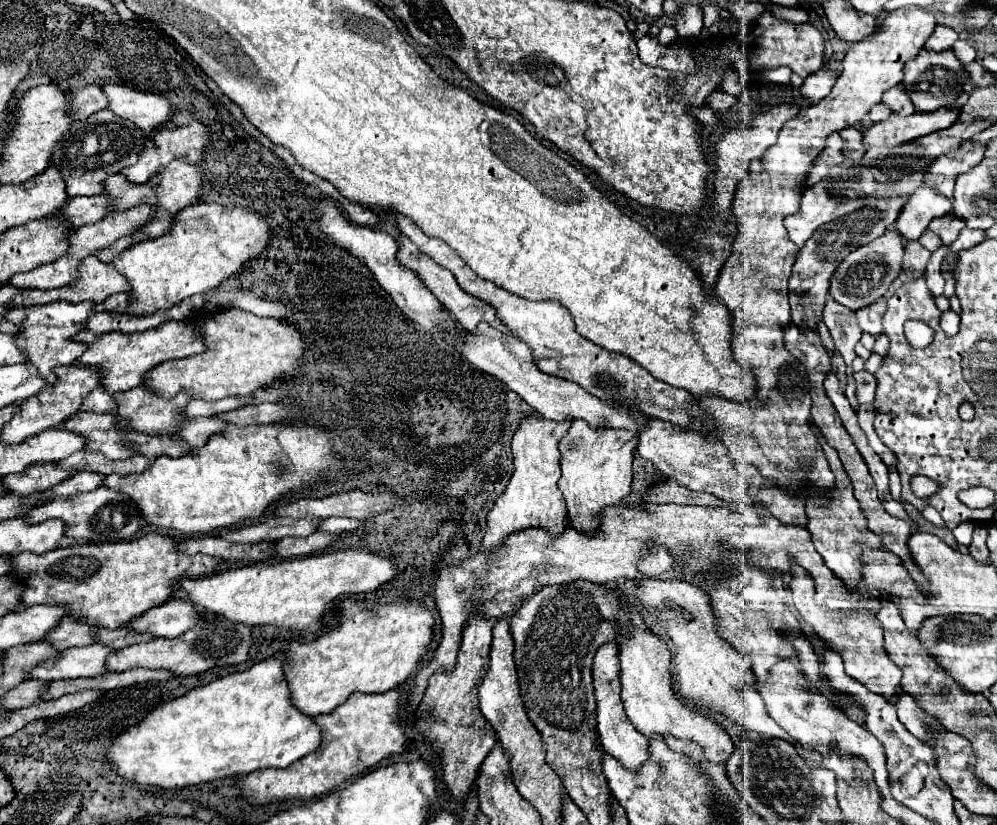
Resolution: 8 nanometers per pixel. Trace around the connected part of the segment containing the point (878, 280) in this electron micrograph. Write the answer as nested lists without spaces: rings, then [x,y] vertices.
[[[886,229],[886,233],[880,235],[878,239],[852,251],[840,263],[840,267],[836,269],[830,281],[830,297],[834,297],[838,303],[842,303],[848,309],[864,309],[874,301],[878,301],[888,291],[892,281],[900,275],[904,263],[904,247],[906,247],[904,237],[900,237],[896,229]]]

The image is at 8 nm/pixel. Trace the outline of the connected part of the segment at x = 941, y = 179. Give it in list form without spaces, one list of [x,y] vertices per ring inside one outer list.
[[[942,155],[936,159],[936,189],[940,193],[944,193],[946,197],[952,197],[954,195],[954,183],[956,183],[956,177],[962,173],[962,171],[968,171],[970,167],[978,165],[980,163],[980,157],[974,159],[972,163],[962,163],[950,155]]]

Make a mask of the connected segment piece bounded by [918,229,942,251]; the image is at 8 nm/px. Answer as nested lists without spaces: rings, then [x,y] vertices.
[[[926,229],[918,241],[920,241],[926,249],[930,249],[930,251],[936,251],[936,249],[942,245],[940,237],[936,237],[936,233],[932,233],[930,229]]]

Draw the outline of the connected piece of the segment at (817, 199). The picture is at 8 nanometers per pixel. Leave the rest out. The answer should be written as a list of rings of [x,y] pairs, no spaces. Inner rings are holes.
[[[816,183],[804,191],[800,213],[786,217],[784,225],[790,233],[790,239],[798,247],[802,247],[810,239],[810,235],[814,233],[816,227],[820,227],[836,217],[842,217],[846,213],[860,211],[862,207],[864,205],[860,201],[846,199],[846,197],[838,199],[830,191],[822,189],[822,183]]]

